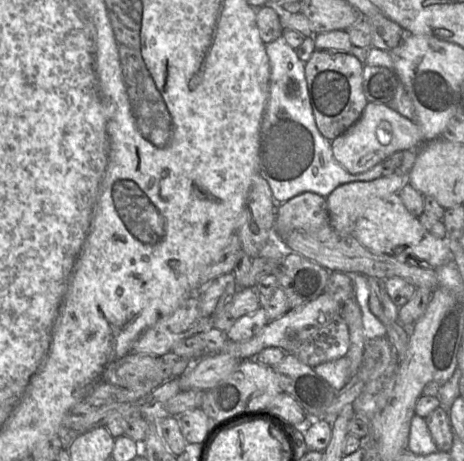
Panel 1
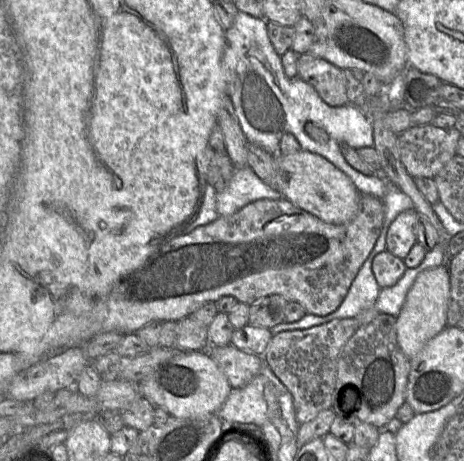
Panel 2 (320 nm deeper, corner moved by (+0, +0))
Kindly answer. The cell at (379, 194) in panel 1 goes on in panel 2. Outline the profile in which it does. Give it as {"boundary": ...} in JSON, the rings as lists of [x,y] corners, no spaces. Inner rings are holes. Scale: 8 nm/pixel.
{"boundary":[[[301,149],[282,155],[274,155],[276,167],[276,191],[295,206],[330,224],[343,224],[351,220],[357,210],[360,192],[351,179],[326,158]]]}

